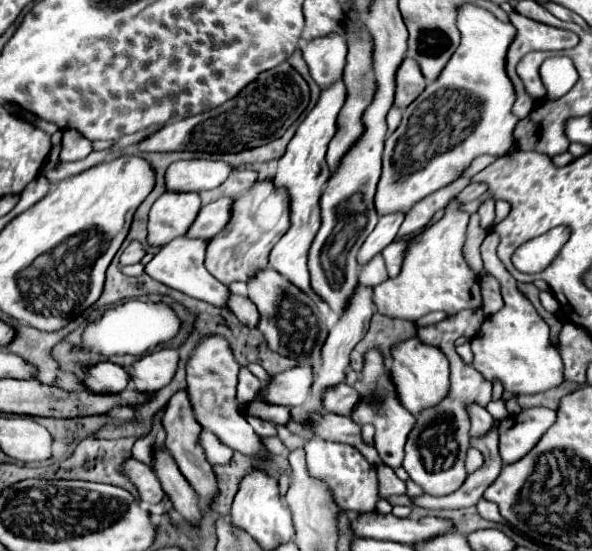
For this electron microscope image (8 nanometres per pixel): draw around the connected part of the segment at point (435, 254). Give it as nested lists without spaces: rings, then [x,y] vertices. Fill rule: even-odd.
[[[456,197],[450,199],[450,203],[444,207],[444,217],[410,243],[398,277],[386,279],[374,287],[374,303],[378,301],[376,307],[382,315],[416,321],[432,311],[456,315],[462,309],[476,309],[482,305],[476,273],[468,269],[466,261],[462,259],[468,213],[460,207],[462,203]]]

